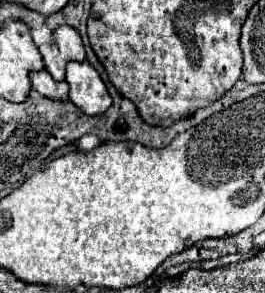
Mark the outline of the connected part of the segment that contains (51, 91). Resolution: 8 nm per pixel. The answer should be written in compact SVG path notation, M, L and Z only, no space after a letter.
M45 70L35 72L31 76L33 82L33 90L49 100L57 100L57 102L67 102L67 94L69 94L69 84L67 82L55 82Z

